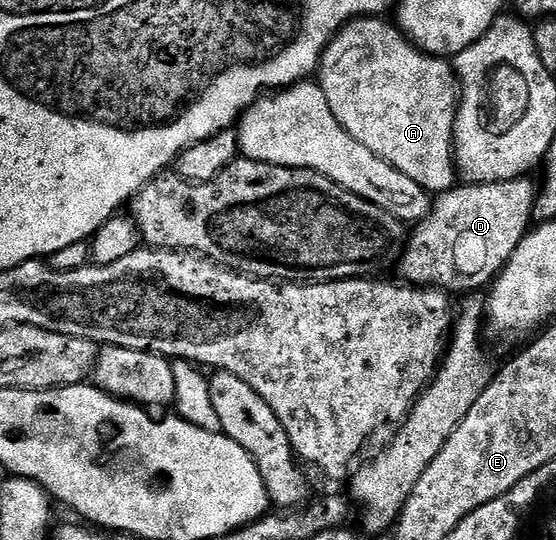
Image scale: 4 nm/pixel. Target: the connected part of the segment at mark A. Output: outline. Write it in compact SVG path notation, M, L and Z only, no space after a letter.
M384 17L351 19L326 45L320 58L318 82L326 93L330 113L354 137L382 161L394 165L406 177L418 181L429 193L451 191L458 183L456 153L452 145L456 108L460 105L460 85L455 66L447 58L421 51L395 22Z

